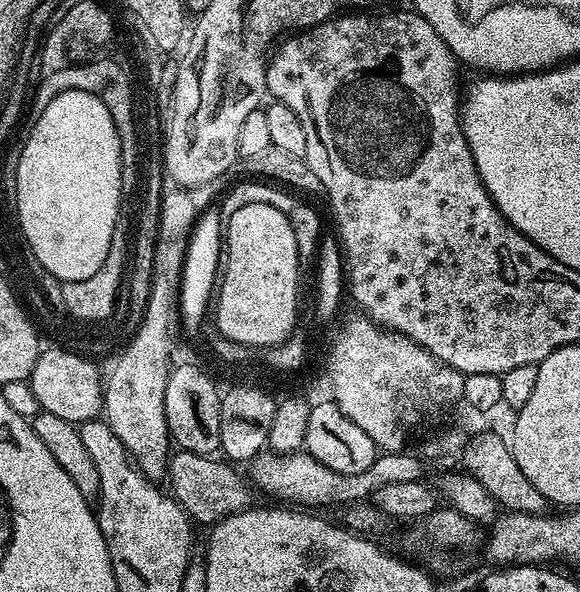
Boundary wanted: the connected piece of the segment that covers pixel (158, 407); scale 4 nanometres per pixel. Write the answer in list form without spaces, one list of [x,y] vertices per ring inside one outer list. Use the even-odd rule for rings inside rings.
[[[160,300],[158,308],[161,314],[151,313],[145,317],[143,325],[137,330],[134,337],[128,344],[122,348],[122,358],[120,362],[114,360],[110,365],[103,369],[104,377],[104,420],[108,426],[122,441],[123,446],[133,458],[133,461],[139,467],[147,478],[152,481],[161,481],[167,475],[168,459],[170,457],[170,439],[168,429],[166,428],[165,418],[165,384],[168,379],[170,369],[170,344],[167,341],[170,336],[170,312],[175,311],[176,302],[172,300]]]

